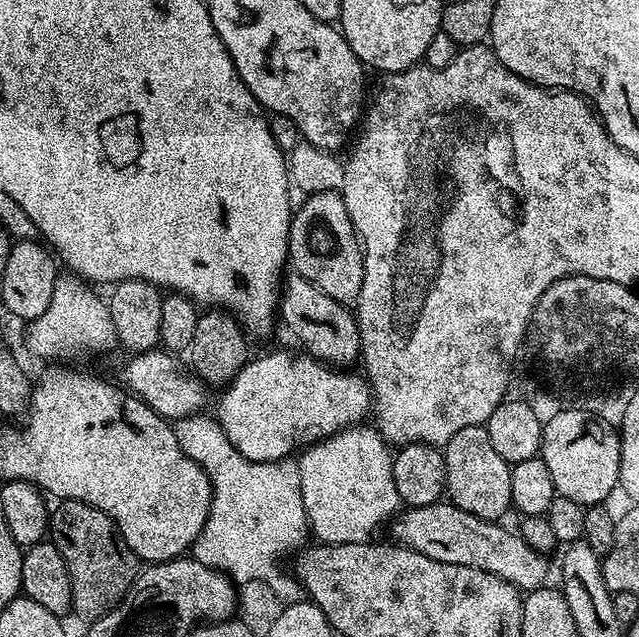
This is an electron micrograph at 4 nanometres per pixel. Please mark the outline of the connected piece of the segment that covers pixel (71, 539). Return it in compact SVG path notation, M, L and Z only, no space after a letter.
M62 499L56 505L51 511L48 534L59 553L63 553L71 577L72 614L84 621L98 619L117 606L133 586L139 574L139 560L121 540L115 521L107 513L78 499Z

